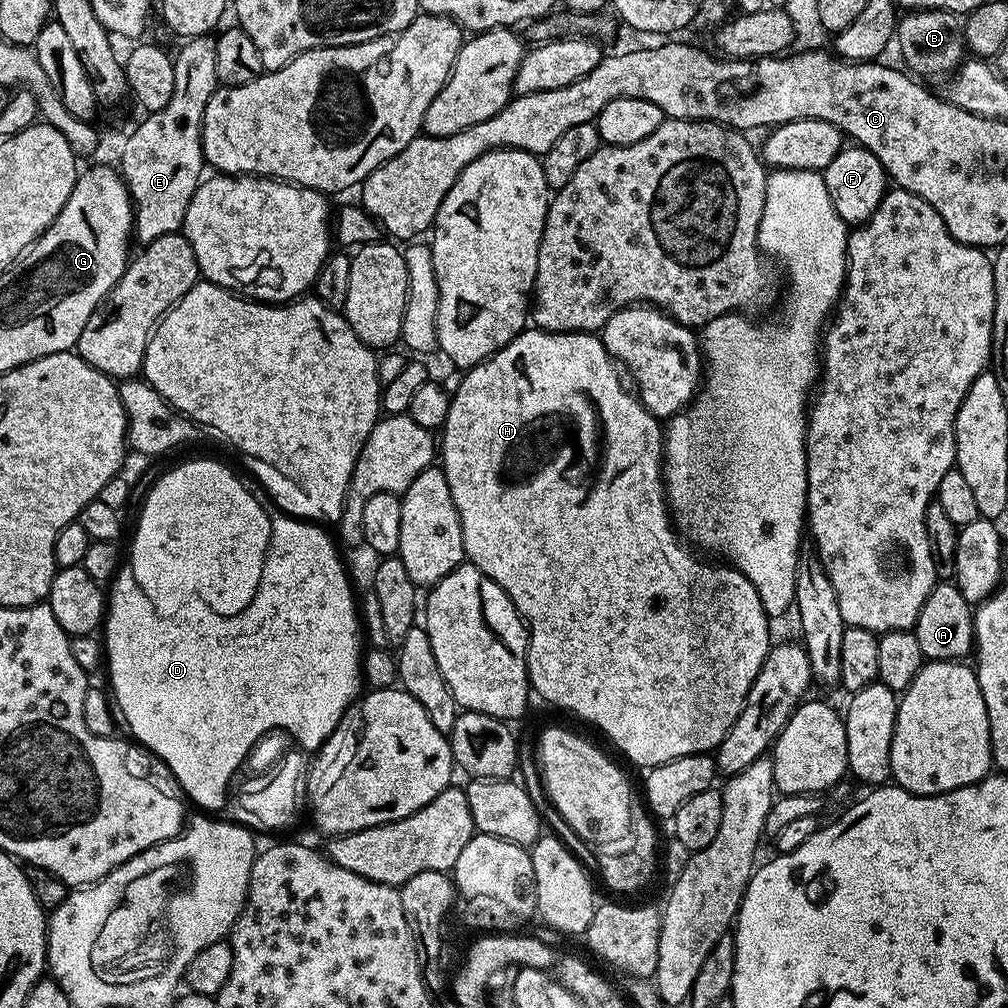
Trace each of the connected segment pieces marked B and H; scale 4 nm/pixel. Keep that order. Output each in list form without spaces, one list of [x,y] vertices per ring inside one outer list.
[[[937,8],[905,11],[896,21],[894,40],[897,45],[900,43],[900,52],[908,63],[907,71],[920,78],[951,74],[966,56],[962,20],[955,12],[943,12]]]
[[[525,330],[519,332],[505,348],[495,352],[489,360],[483,360],[481,364],[475,364],[464,372],[462,386],[456,393],[451,395],[450,410],[446,414],[446,422],[442,429],[442,435],[438,440],[438,460],[446,474],[446,482],[450,486],[450,494],[454,498],[454,506],[458,510],[458,518],[462,526],[462,542],[464,543],[464,554],[467,563],[474,565],[482,574],[486,574],[498,585],[503,592],[512,600],[521,620],[524,621],[528,630],[528,682],[533,693],[536,692],[548,704],[556,708],[565,708],[573,712],[580,720],[593,724],[600,732],[608,735],[608,740],[628,760],[641,764],[644,770],[670,762],[674,758],[682,758],[686,754],[698,754],[699,752],[711,753],[726,738],[730,726],[738,718],[742,706],[746,702],[746,694],[750,694],[750,686],[754,678],[758,678],[758,670],[762,670],[762,662],[766,662],[770,641],[768,641],[768,624],[770,618],[764,612],[762,598],[758,598],[758,590],[745,578],[742,573],[724,562],[712,562],[707,564],[695,556],[695,551],[688,552],[687,543],[680,544],[681,537],[674,527],[674,521],[668,507],[668,497],[664,494],[664,428],[661,421],[651,416],[642,406],[642,402],[630,391],[629,385],[620,381],[622,372],[614,363],[612,355],[609,354],[599,335],[591,332],[546,332],[543,330]]]

